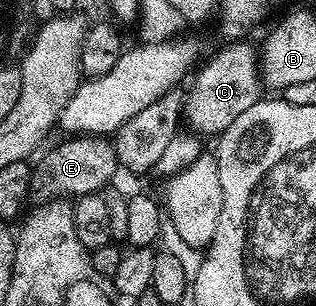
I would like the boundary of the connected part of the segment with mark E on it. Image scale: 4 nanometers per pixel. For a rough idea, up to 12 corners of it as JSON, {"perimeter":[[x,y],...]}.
{"perimeter":[[65,138],[33,172],[42,201],[100,193],[119,172],[112,139]]}

